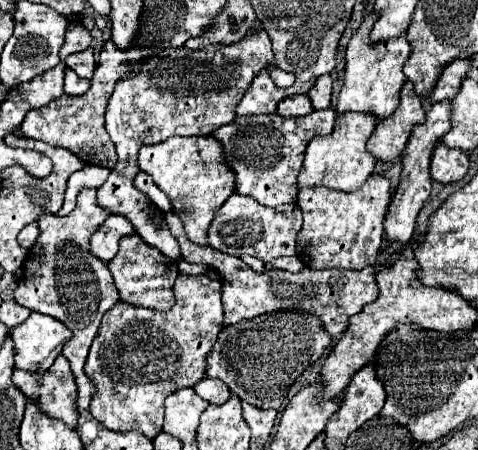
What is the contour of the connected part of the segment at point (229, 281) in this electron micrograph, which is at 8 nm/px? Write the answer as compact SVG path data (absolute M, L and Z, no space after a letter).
M166 212L164 220L174 234L174 238L180 244L182 258L188 262L198 262L206 264L212 268L220 280L222 280L222 304L224 304L224 324L236 324L240 320L256 318L260 314L268 312L278 312L278 310L294 310L302 314L312 314L320 318L324 324L326 332L332 338L338 338L346 326L348 318L352 314L358 314L364 304L370 304L378 298L378 286L374 280L374 268L366 266L364 270L312 270L312 268L302 268L300 272L288 272L288 270L266 270L262 274L254 272L250 266L244 264L242 258L236 256L226 256L210 246L198 248L198 244L190 242L188 236L184 234L182 222L174 212Z

